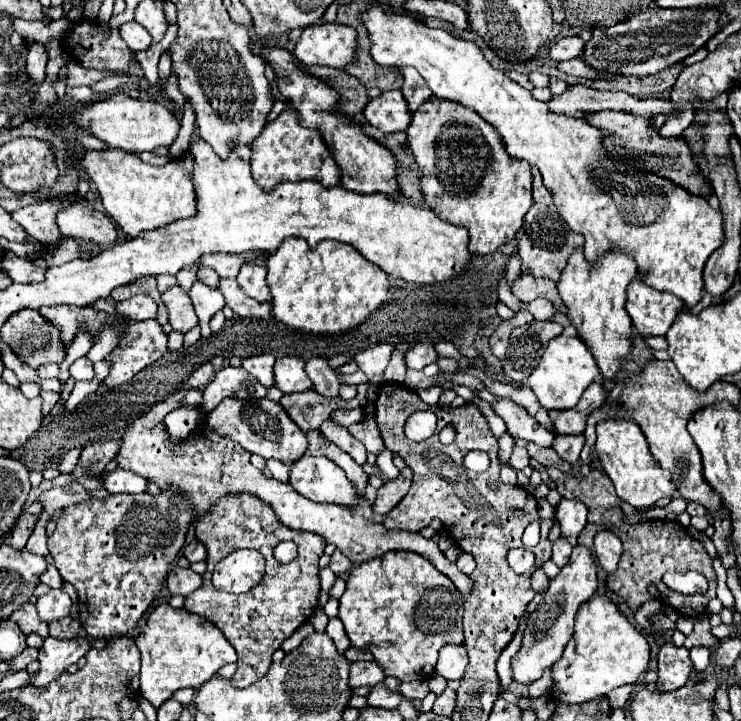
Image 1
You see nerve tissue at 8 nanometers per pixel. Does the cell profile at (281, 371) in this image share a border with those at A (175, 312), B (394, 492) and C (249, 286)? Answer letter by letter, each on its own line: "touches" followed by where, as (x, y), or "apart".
A: apart
B: apart
C: apart

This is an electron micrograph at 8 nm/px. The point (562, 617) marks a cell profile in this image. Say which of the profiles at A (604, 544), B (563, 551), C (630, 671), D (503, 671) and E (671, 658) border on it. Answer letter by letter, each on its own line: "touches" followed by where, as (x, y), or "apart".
A: touches (596, 560)
B: touches (568, 560)
C: touches (573, 631)
D: touches (519, 649)
E: apart

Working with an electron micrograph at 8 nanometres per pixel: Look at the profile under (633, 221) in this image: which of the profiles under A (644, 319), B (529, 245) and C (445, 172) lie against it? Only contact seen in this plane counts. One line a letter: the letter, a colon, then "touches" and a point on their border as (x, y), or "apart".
A: touches (661, 291)
B: touches (568, 225)
C: touches (489, 124)

